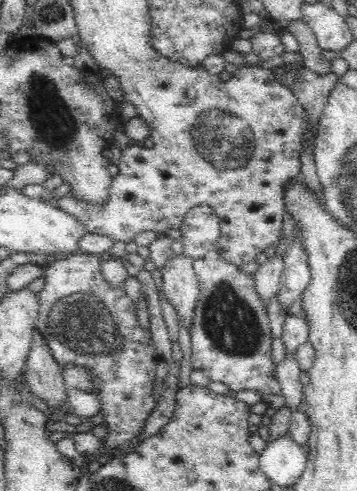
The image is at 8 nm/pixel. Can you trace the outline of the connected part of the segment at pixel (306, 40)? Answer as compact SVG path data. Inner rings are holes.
M301 20L287 24L287 31L299 42L299 54L303 55L304 67L317 74L330 72L329 61L321 57L322 48L318 45L313 31Z

